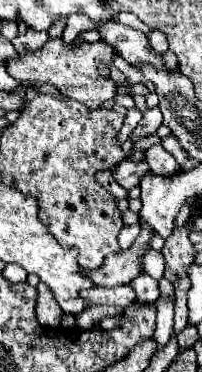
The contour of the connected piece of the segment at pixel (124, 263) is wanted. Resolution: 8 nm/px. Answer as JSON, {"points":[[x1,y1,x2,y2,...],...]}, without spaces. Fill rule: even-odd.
{"points":[[142,219,138,221,142,231,138,239,132,243,130,249,118,251,114,255,108,255,106,263,102,263,100,269,94,269,92,273,86,271,86,275,100,287,116,287,116,285,126,285,134,277,142,273,142,257,150,249,150,239,154,235,154,229,144,223]]}

